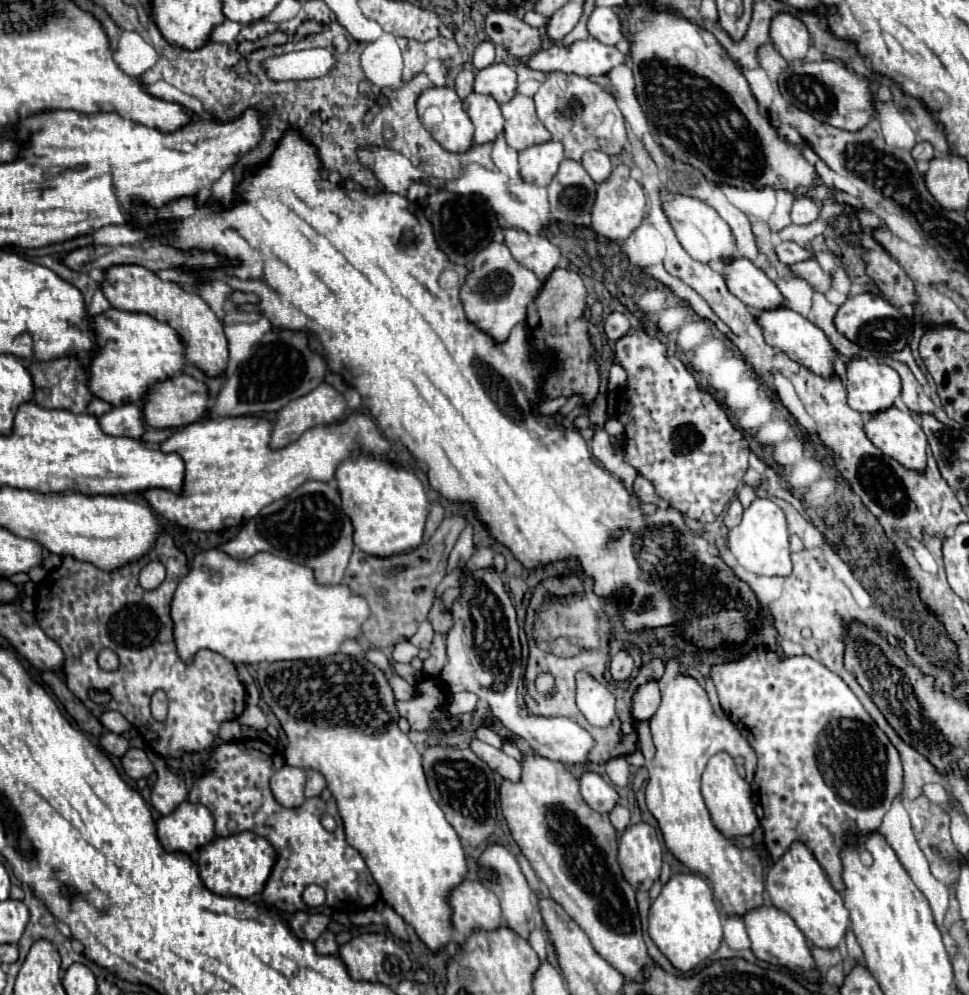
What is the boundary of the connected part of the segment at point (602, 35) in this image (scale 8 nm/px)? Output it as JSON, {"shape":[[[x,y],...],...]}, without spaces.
{"shape":[[[597,7],[587,23],[589,33],[605,45],[617,45],[625,35],[621,27],[621,19],[607,7]]]}

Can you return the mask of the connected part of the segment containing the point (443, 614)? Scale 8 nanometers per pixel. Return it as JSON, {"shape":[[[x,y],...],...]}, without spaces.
{"shape":[[[439,599],[435,601],[435,605],[433,605],[431,613],[429,613],[429,621],[433,623],[433,629],[441,631],[441,633],[447,633],[449,627],[451,627],[451,615],[449,615],[449,611],[443,611]]]}

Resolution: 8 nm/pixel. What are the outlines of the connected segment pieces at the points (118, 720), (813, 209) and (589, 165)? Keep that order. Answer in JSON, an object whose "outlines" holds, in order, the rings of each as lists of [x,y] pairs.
{"outlines":[[[[105,711],[101,715],[101,723],[111,733],[127,733],[131,729],[131,723],[127,723],[127,719],[123,719],[117,711]]],[[[801,197],[801,199],[795,199],[793,203],[793,209],[791,209],[791,221],[797,223],[797,225],[805,225],[805,223],[811,223],[819,217],[819,205],[815,201],[811,201],[809,197]]],[[[587,151],[581,159],[581,165],[585,167],[585,171],[591,175],[591,179],[595,183],[601,183],[609,177],[611,173],[611,161],[609,155],[601,153],[601,151]]]]}

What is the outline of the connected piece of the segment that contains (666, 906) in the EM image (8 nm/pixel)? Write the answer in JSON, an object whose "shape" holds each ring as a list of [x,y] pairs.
{"shape":[[[679,873],[663,885],[661,895],[651,903],[649,927],[651,939],[675,969],[687,973],[709,959],[723,941],[721,915],[713,903],[709,883],[693,873]]]}

